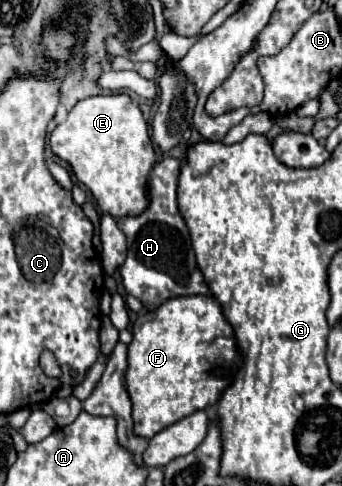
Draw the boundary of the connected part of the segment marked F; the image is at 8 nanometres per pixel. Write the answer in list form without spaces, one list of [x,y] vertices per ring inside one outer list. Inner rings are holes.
[[[212,296],[170,298],[158,310],[138,316],[132,326],[128,368],[124,372],[124,386],[132,402],[134,434],[152,438],[192,412],[216,404],[228,386],[228,378],[216,376],[212,370],[218,366],[234,370],[238,362],[240,352],[234,342],[234,330]]]

